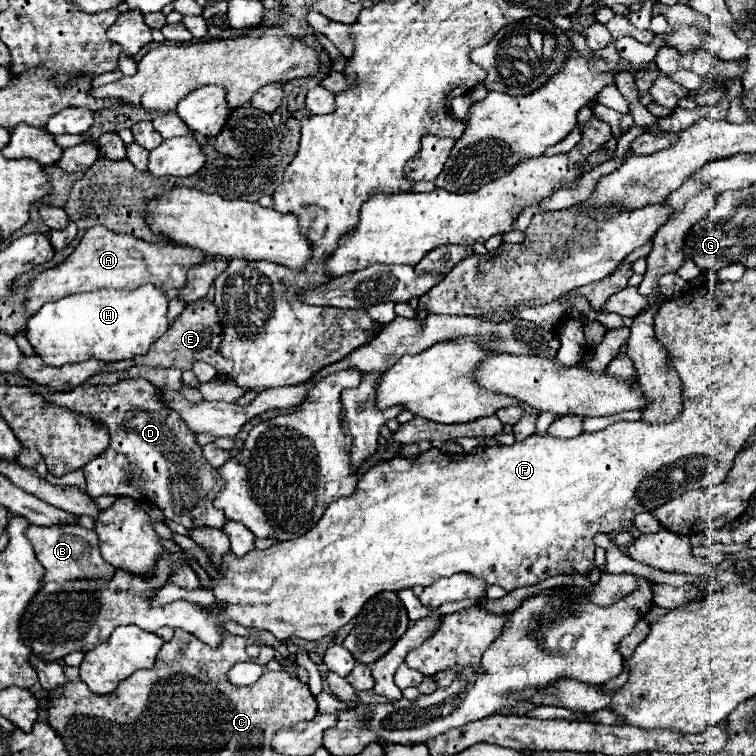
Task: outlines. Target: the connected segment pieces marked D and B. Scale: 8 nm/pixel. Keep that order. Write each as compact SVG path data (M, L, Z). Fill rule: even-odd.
M120 380L114 386L80 384L66 392L32 384L30 390L50 404L96 420L110 432L108 448L82 468L88 496L130 496L156 504L168 520L186 528L224 528L224 512L212 506L212 498L220 490L218 472L204 462L196 434L190 432L184 420L156 400L156 388L148 380Z
M80 524L28 528L28 540L34 546L36 558L44 566L44 582L68 582L68 580L110 580L116 568L104 562L98 550L98 536L94 530L80 528Z

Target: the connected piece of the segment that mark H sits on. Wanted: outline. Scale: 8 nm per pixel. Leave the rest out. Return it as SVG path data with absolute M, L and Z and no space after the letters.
M144 284L132 292L116 292L116 290L104 290L104 292L92 292L92 294L76 294L66 296L56 302L44 304L26 326L26 338L34 346L36 354L42 356L44 364L48 366L64 366L82 362L90 356L96 356L106 362L114 360L126 360L138 354L146 354L150 344L156 342L168 328L172 326L172 320L168 320L168 298L160 288L154 288L154 284Z

